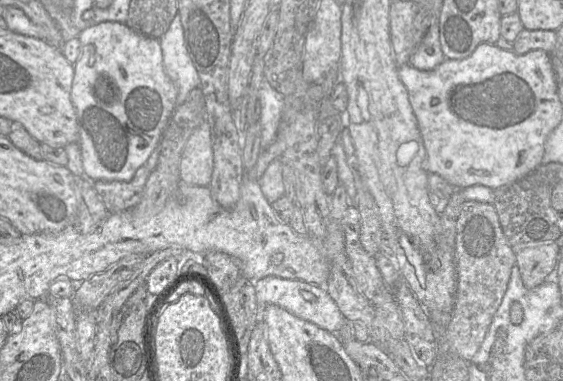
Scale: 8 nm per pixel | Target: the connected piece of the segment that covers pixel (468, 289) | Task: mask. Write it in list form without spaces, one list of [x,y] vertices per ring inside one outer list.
[[[465,201],[456,225],[454,258],[457,288],[449,324],[445,328],[451,351],[469,362],[479,350],[507,290],[516,251],[507,241],[493,204]]]

